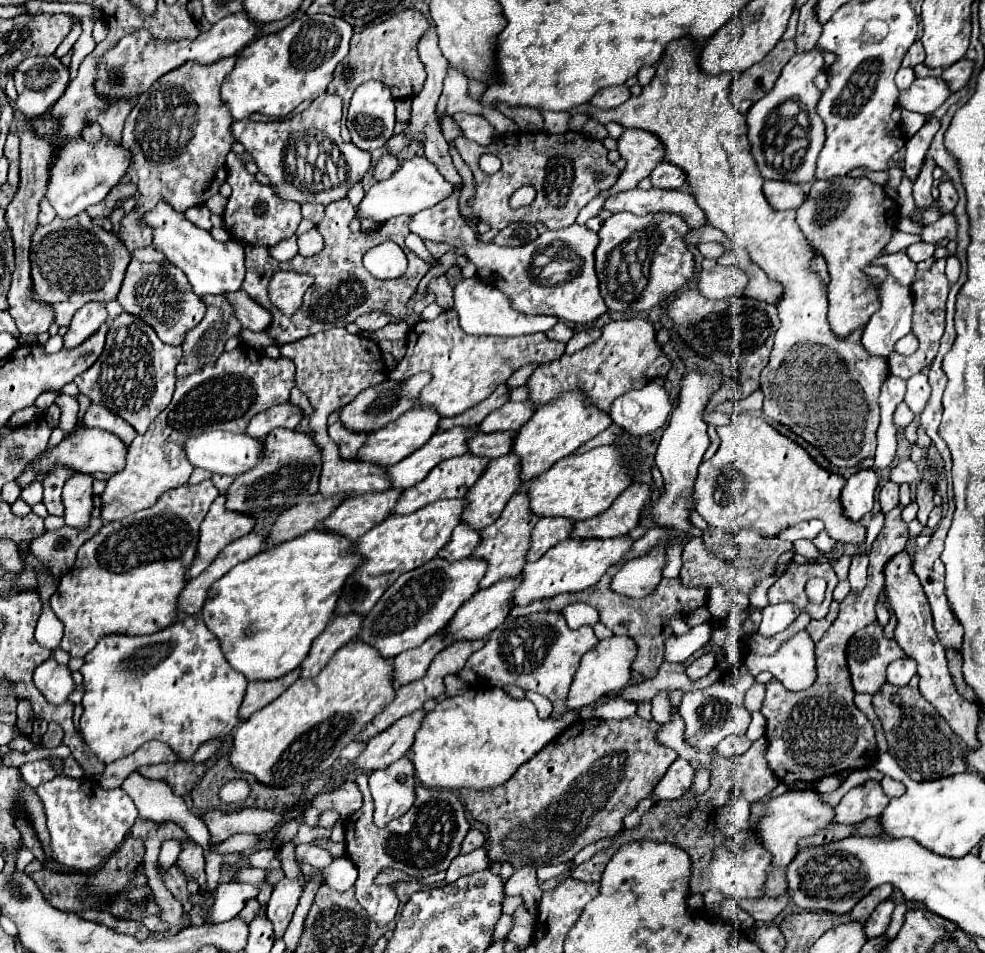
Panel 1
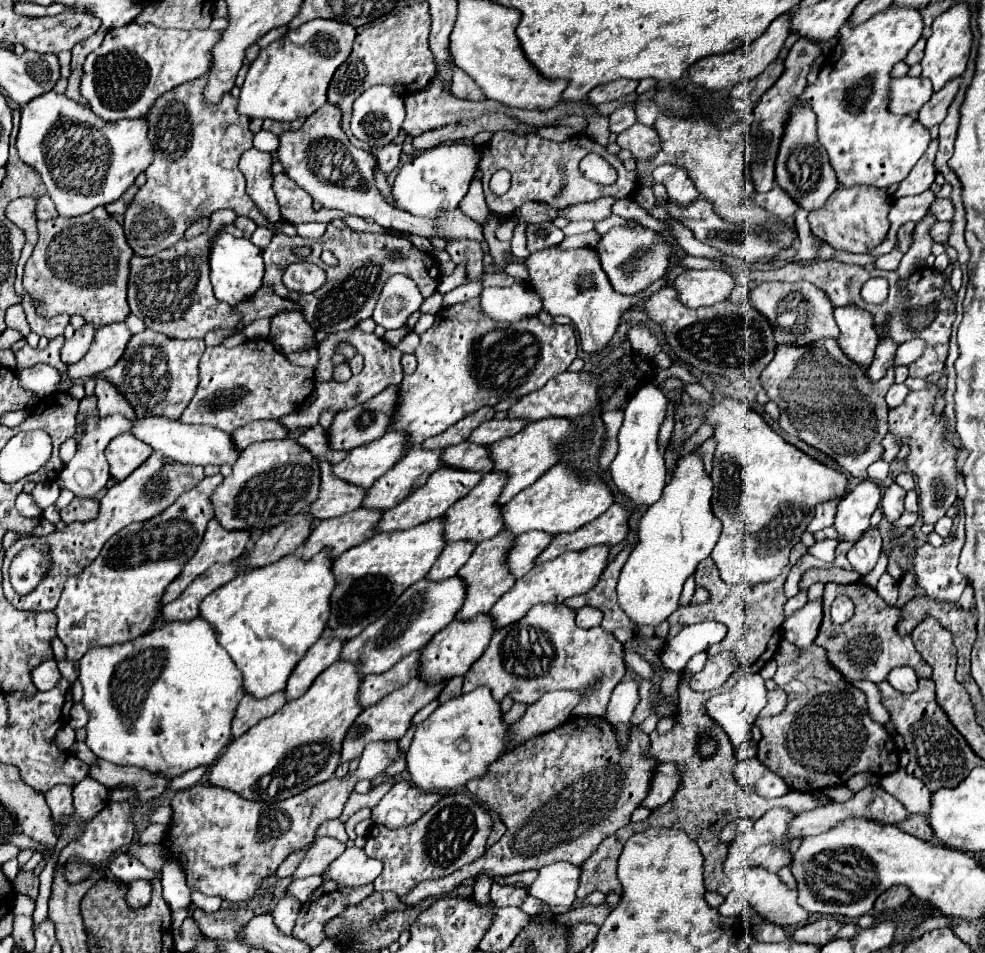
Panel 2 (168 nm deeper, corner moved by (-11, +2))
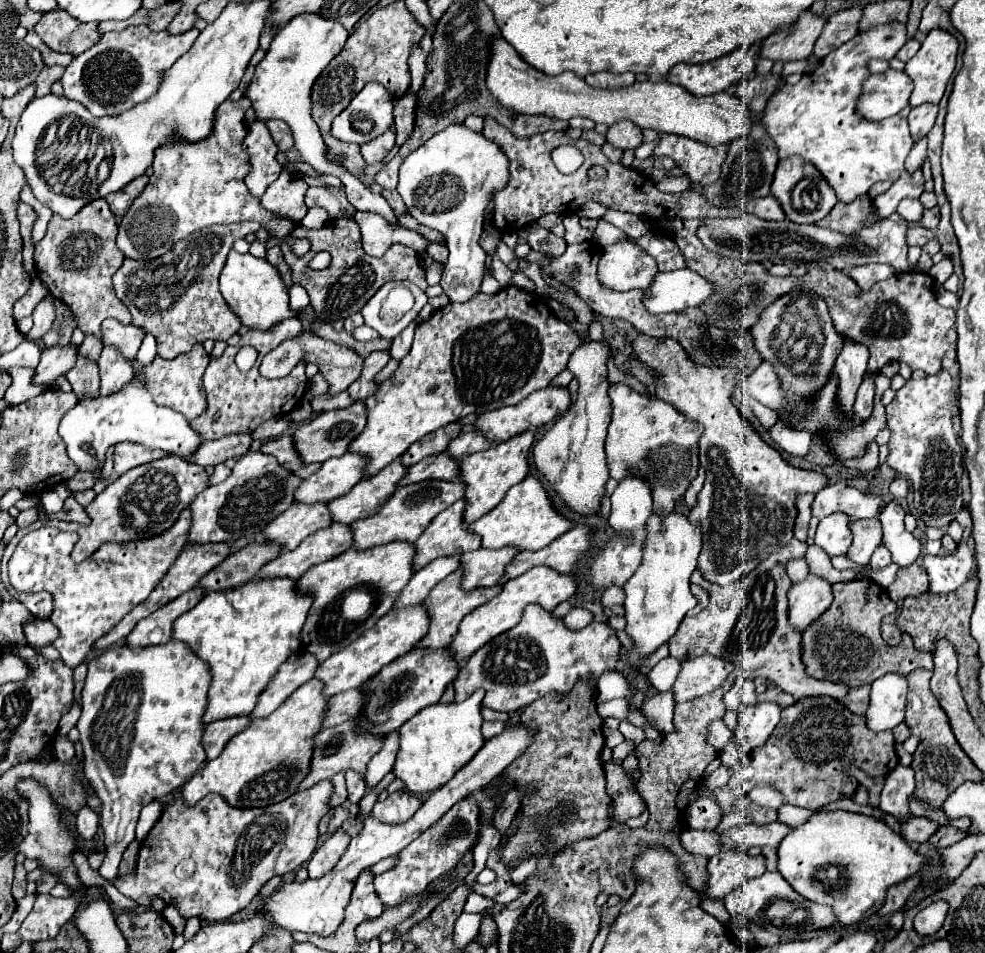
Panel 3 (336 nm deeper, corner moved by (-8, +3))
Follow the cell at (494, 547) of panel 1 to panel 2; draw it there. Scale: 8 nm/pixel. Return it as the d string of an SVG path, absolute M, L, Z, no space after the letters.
M502 530L492 540L480 542L476 546L476 550L472 552L470 560L460 568L458 576L464 578L464 582L466 582L466 602L456 616L458 620L468 620L468 618L474 618L476 614L490 612L490 608L498 602L498 598L514 586L516 580L508 568L508 552L514 546L514 542L516 542L516 536L512 532Z

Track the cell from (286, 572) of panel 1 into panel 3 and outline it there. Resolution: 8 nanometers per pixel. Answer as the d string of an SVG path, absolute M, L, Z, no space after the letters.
M293 579L249 581L229 591L207 591L203 599L173 623L171 639L189 645L211 669L203 723L241 717L253 711L261 687L273 679L277 667L299 651L299 633L313 599L299 593Z

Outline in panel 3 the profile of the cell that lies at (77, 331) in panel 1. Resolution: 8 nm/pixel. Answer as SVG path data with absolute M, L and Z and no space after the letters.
M65 345L65 347L51 347L47 351L43 351L41 355L41 363L35 369L33 375L33 383L35 385L53 385L57 377L65 375L73 365L75 365L75 347L73 345Z

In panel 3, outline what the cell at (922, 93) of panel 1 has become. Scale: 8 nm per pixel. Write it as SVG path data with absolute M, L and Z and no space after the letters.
M883 71L869 75L863 81L861 95L857 99L857 113L867 121L881 121L897 115L909 105L913 81L903 71Z

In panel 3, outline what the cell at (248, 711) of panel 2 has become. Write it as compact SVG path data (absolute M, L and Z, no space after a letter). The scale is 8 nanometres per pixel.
M233 717L233 719L221 719L221 721L209 723L205 727L205 733L203 733L203 739L201 739L207 761L219 757L223 747L227 745L227 741L231 737L235 737L239 731L243 731L249 723L251 723L249 717Z

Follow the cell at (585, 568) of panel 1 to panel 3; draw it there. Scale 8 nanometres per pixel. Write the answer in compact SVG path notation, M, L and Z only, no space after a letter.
M533 567L531 571L523 573L521 577L505 583L501 593L497 597L493 597L489 603L485 603L485 605L477 607L475 611L471 611L459 623L459 631L457 631L455 639L451 641L451 645L447 647L447 651L451 653L451 657L457 663L463 663L477 649L481 649L487 641L491 641L493 637L501 635L503 631L509 631L511 627L515 627L519 623L521 615L523 615L523 609L529 603L535 603L535 605L543 607L545 611L553 611L559 603L567 601L573 593L575 593L575 579L571 575L557 575L555 571L549 571L549 567Z

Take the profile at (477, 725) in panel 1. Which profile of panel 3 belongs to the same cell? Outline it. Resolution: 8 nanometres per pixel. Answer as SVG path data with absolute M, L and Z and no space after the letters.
M475 691L463 703L435 703L421 709L399 729L399 751L393 775L401 779L409 791L421 795L443 787L481 747L481 699L485 691Z

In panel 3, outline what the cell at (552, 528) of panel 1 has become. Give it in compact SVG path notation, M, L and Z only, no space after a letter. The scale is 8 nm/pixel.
M477 549L461 555L459 569L463 573L461 589L471 591L477 587L493 587L503 575L505 563L513 559L515 551L485 551Z

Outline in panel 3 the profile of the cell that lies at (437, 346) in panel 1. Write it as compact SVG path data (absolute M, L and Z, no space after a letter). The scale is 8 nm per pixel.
M515 285L501 289L497 295L481 293L469 303L447 303L445 307L433 311L427 321L417 325L409 355L401 359L397 371L383 381L371 397L365 399L367 425L361 435L349 443L347 451L363 455L367 459L363 473L365 477L373 477L401 457L407 447L419 441L423 435L471 413L481 415L505 405L515 405L529 393L545 389L553 377L567 369L567 361L579 345L581 337L571 325L555 317L541 295Z

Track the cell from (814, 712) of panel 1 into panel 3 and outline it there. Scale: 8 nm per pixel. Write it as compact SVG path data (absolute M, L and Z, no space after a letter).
M805 697L795 705L783 709L781 723L775 727L769 743L753 751L753 755L741 759L741 767L733 773L729 783L719 789L699 787L695 791L695 799L703 795L711 795L719 807L721 815L729 815L737 811L737 803L753 789L753 787L773 787L781 791L783 801L789 805L805 807L805 809L821 809L823 805L845 799L847 797L847 777L843 773L845 763L855 763L867 775L887 775L891 773L899 757L895 753L893 733L873 733L865 727L865 717L849 713L841 703L833 697Z

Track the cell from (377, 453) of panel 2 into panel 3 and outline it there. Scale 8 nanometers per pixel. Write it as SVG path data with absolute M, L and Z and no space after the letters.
M341 455L327 459L319 471L305 479L297 491L293 491L297 503L329 503L335 497L351 491L353 485L361 481L361 459L357 455Z

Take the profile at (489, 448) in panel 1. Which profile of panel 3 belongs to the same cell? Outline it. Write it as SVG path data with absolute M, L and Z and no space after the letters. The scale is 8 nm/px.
M431 455L429 459L423 459L421 463L407 469L405 477L399 481L399 487L421 483L429 479L441 479L441 481L457 481L459 479L459 463L451 459L449 455Z

